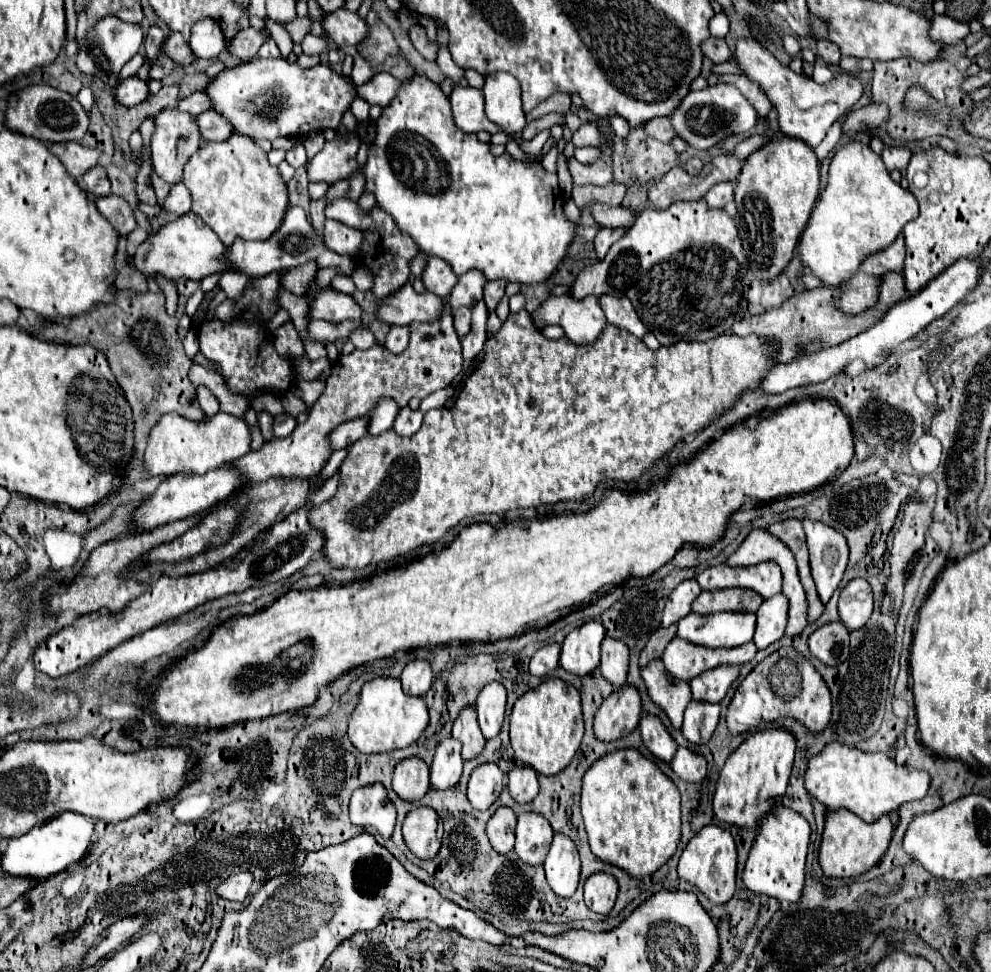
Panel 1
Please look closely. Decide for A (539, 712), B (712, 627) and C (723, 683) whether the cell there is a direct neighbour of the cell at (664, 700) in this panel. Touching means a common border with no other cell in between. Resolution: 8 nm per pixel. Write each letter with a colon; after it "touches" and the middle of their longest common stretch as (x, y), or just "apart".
A: apart
B: apart
C: touches (690, 690)

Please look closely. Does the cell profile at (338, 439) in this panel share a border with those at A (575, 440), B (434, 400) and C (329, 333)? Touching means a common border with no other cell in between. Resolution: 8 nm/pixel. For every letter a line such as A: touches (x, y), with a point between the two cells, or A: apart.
A: touches (357, 440)
B: apart
C: apart

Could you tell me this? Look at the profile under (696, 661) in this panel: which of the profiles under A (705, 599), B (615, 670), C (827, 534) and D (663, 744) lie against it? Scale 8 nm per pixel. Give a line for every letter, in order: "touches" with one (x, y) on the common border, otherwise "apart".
A: apart
B: apart
C: apart
D: apart

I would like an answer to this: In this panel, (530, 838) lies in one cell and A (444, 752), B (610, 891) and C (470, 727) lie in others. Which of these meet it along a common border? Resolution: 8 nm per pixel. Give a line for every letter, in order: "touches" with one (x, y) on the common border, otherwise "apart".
A: apart
B: apart
C: apart

